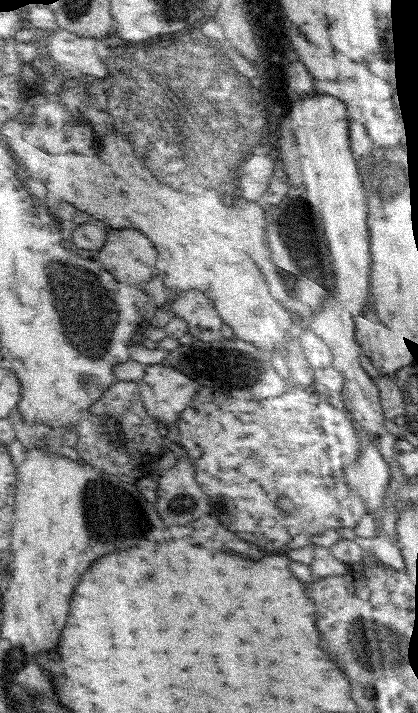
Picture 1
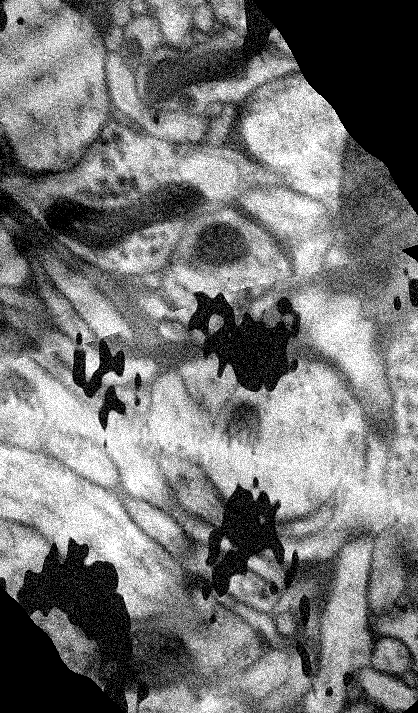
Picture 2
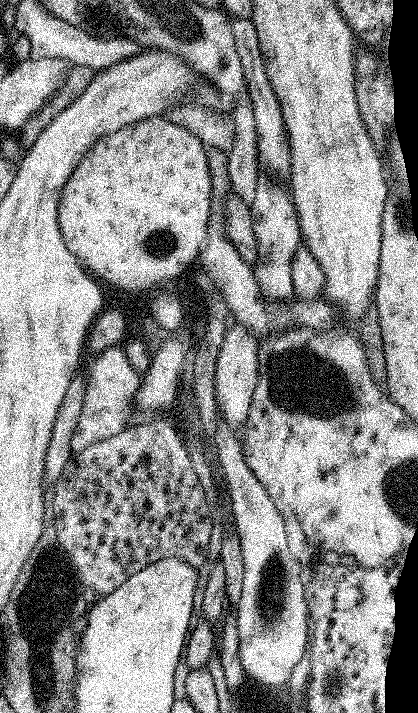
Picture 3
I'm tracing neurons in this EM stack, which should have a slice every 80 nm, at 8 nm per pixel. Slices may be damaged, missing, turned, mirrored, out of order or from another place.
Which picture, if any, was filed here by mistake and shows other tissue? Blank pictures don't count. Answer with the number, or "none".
1

